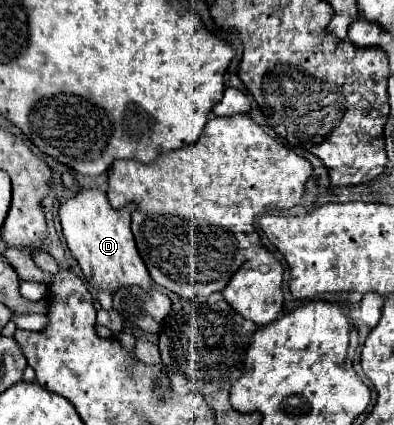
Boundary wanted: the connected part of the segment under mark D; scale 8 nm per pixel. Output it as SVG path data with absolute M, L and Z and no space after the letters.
M82 190L60 206L60 222L68 248L82 268L86 280L98 290L116 292L118 288L128 286L140 286L144 290L154 288L154 282L136 250L130 232L130 214L134 210L134 204L126 204L122 210L114 210L106 194L100 190Z

